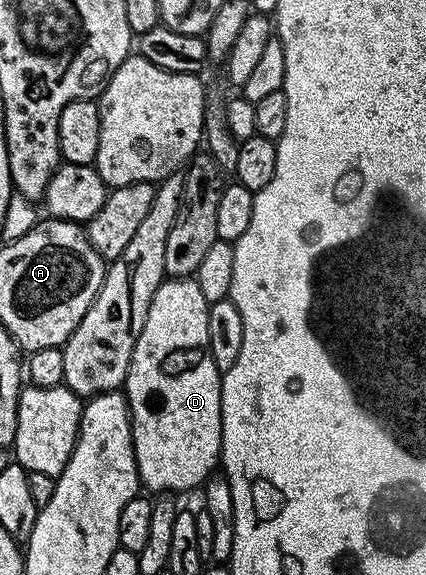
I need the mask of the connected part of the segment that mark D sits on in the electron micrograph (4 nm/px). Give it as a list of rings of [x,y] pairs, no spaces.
[[[167,278],[149,302],[145,326],[137,329],[125,395],[131,413],[139,483],[148,493],[175,494],[198,489],[212,479],[221,460],[221,373],[209,350],[209,305],[193,278]]]

